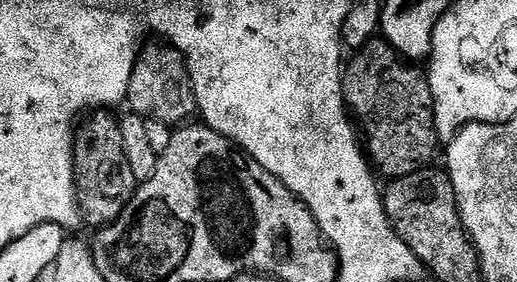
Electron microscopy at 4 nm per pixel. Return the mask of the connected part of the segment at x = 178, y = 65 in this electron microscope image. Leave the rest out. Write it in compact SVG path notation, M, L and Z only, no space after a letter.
M155 44L159 45L142 46L135 62L135 74L131 76L129 83L126 104L130 112L136 113L138 117L146 117L148 121L160 121L175 127L186 122L191 112L196 112L195 92L191 86L186 59L172 45Z

